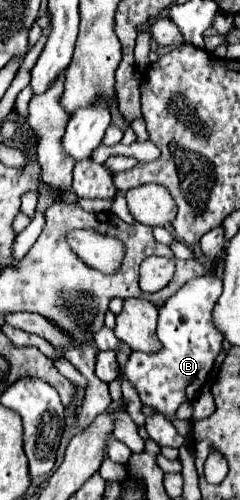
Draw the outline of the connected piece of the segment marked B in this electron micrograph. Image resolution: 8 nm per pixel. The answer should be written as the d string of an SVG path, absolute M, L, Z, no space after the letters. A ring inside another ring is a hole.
M215 274L189 280L177 294L173 294L167 300L167 304L159 308L157 332L159 332L159 340L163 342L163 348L155 354L131 352L129 356L125 376L137 386L141 402L157 410L155 416L147 418L145 430L159 446L181 448L187 442L185 436L177 434L175 426L171 424L171 418L175 416L177 406L181 402L193 400L195 392L199 394L199 390L205 386L215 356L221 350L223 334L213 324L213 308L221 292L223 292L223 284Z

